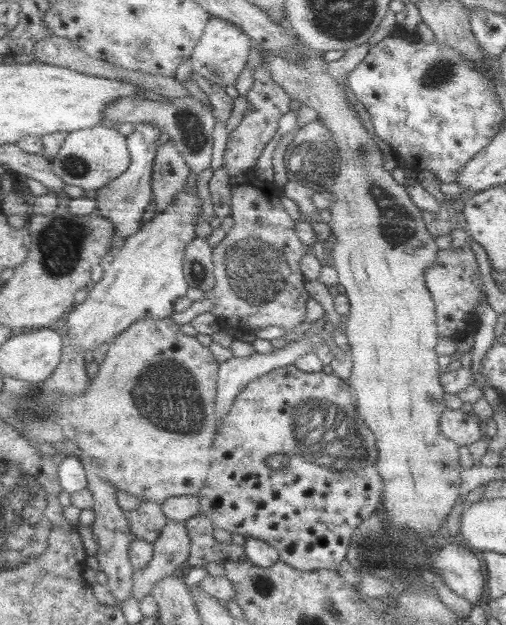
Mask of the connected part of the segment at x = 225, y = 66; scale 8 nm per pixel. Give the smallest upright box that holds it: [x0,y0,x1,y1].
[189,17,257,88]

